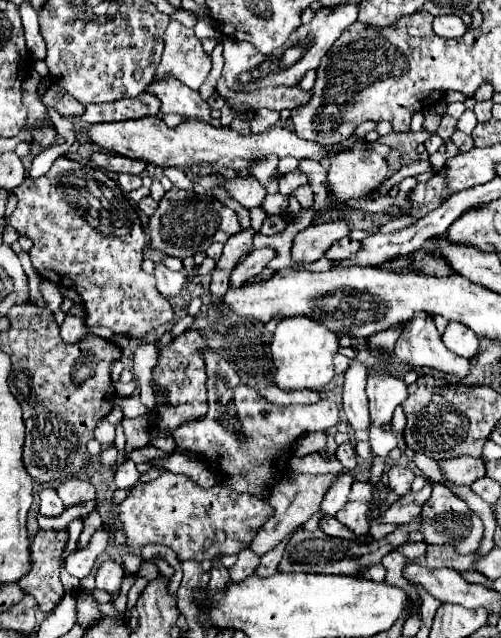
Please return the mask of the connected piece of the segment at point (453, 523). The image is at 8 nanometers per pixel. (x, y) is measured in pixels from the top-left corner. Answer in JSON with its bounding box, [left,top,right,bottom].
[421,483,483,555]

